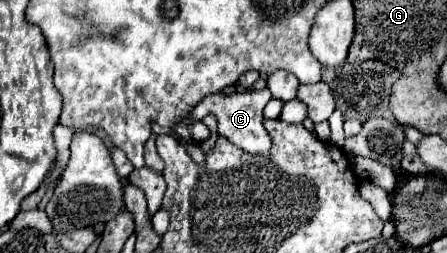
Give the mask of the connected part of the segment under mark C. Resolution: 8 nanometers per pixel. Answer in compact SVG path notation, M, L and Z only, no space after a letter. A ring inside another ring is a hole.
M268 88L262 90L248 90L244 94L210 94L206 96L194 110L192 110L192 118L194 120L202 120L206 114L214 114L218 118L218 132L224 134L232 144L236 144L242 150L248 152L268 152L268 148L272 146L270 136L262 124L264 116L262 110L268 104L268 100L272 98Z

